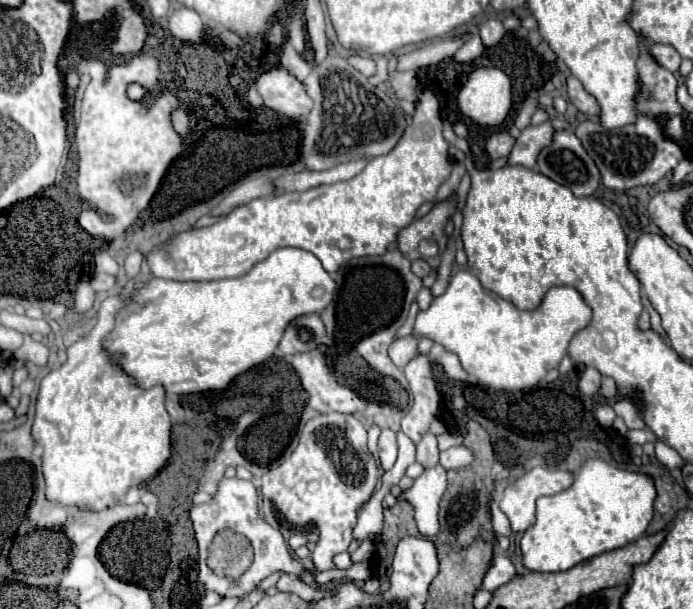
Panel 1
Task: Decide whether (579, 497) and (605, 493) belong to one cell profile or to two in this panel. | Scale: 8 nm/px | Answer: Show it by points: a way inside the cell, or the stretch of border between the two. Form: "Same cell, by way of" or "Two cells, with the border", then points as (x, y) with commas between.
Same cell, by way of (581, 488)

